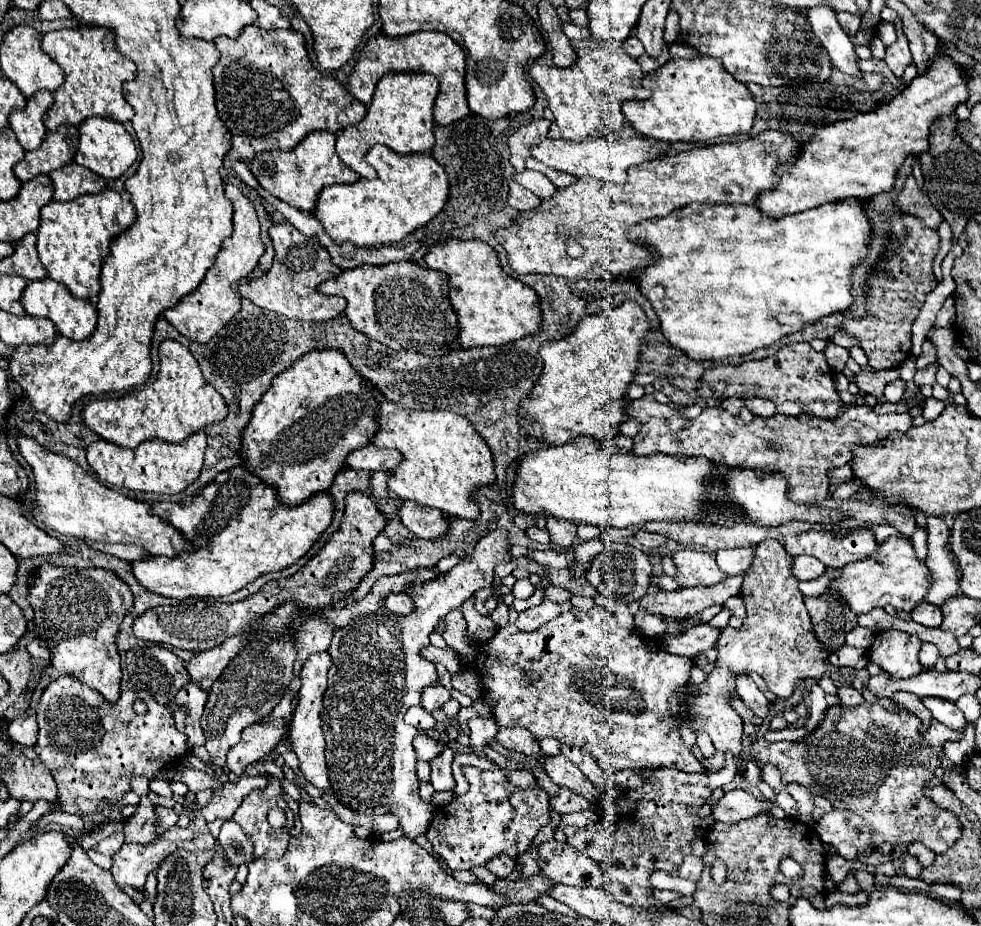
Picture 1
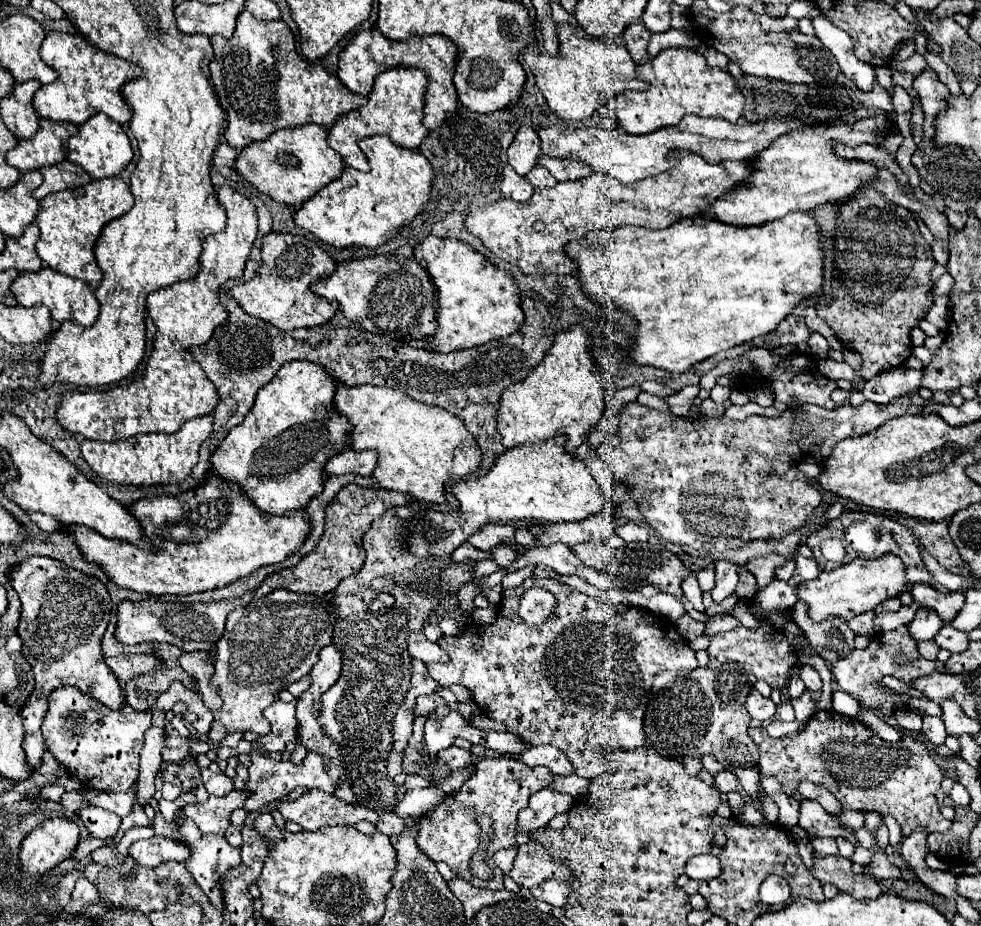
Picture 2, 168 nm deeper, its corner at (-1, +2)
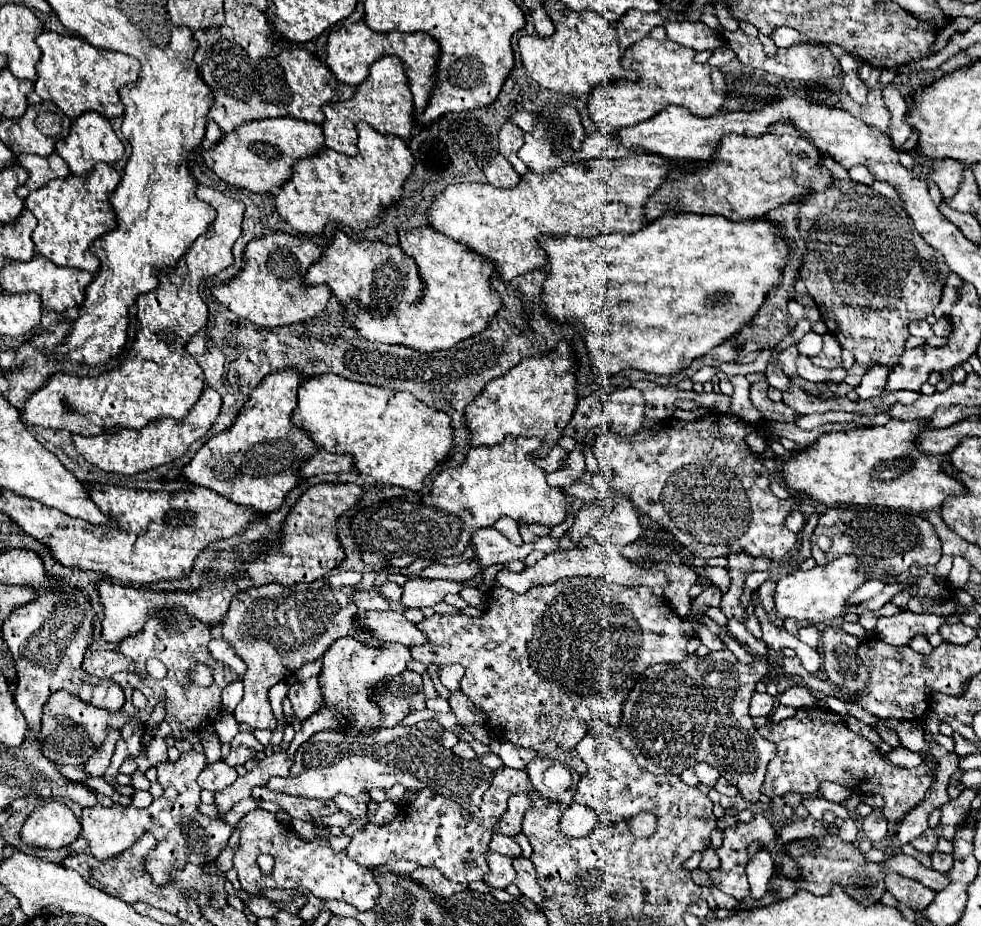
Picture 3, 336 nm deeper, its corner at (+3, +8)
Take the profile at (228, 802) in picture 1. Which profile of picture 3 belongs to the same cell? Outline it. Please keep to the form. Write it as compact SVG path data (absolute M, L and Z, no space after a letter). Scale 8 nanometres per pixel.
M415 726L379 728L369 736L349 736L343 732L317 732L313 738L309 738L309 742L305 742L305 746L297 750L295 758L297 760L291 766L289 776L269 780L267 786L271 790L293 796L305 796L305 798L333 798L335 794L359 796L373 788L387 790L395 784L401 784L405 786L405 790L421 790L421 788L439 790L439 794L445 794L445 798L451 798L461 806L475 806L481 802L481 794L489 788L489 782L493 778L491 768L483 766L479 760L463 760L455 756L451 750L441 748L437 742L427 738Z

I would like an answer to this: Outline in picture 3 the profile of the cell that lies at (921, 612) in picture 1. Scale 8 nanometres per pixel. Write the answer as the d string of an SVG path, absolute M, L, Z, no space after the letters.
M901 612L891 618L879 618L873 636L891 646L907 646L915 634L935 634L941 624L945 624L945 616Z

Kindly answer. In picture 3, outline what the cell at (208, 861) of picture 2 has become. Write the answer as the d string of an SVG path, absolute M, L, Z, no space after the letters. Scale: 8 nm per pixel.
M195 750L181 754L175 764L161 762L159 766L155 766L159 776L157 782L163 786L163 794L157 800L153 800L153 804L147 808L131 808L131 806L103 808L101 804L83 808L81 836L87 840L91 854L99 862L105 862L131 848L145 832L151 832L157 840L157 846L153 854L145 856L145 870L155 886L165 886L171 869L183 869L190 863L204 865L209 860L210 862L215 860L219 852L227 846L233 826L229 826L225 820L213 820L199 812L201 788L197 784L197 776L205 770L205 766L207 766L205 754L199 754Z

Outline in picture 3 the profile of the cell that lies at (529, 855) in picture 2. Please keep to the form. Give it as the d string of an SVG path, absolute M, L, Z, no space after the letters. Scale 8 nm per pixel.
M487 850L485 852L487 864L489 864L489 874L485 874L483 882L491 888L507 888L513 882L513 864L509 856L501 856L497 852Z

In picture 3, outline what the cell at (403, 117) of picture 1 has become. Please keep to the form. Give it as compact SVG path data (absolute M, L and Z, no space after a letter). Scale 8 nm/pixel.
M383 56L369 66L367 80L355 88L355 94L351 100L323 106L325 146L347 156L355 154L357 152L357 140L355 140L357 122L367 122L371 128L375 128L377 132L385 136L391 134L399 138L409 138L413 132L413 110L415 106L413 106L413 98L411 98L411 90L405 78L403 64L399 62L397 56Z

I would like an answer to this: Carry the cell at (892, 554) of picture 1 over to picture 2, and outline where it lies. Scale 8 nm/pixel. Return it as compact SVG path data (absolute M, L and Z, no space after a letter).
M883 554L877 560L863 560L855 558L849 564L841 564L831 572L823 572L819 578L803 582L799 586L799 600L809 604L809 616L821 622L829 616L841 616L851 620L863 612L875 610L875 606L887 598L901 596L909 590L909 582L905 578L905 564L895 554Z

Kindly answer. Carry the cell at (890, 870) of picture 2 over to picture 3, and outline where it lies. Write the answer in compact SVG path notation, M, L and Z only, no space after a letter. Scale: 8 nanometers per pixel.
M889 874L889 878L885 878L887 890L905 906L909 906L911 910L925 910L933 898L935 892L931 888L921 886L919 882L913 882L911 878L901 878L899 874Z

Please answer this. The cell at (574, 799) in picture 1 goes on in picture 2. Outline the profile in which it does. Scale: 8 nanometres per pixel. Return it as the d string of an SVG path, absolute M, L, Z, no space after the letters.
M541 788L539 792L535 792L529 800L529 808L521 810L519 814L519 830L521 832L529 832L529 830L537 830L547 826L547 822L557 816L557 814L565 814L569 812L569 808L573 808L575 798L553 790L553 788Z

